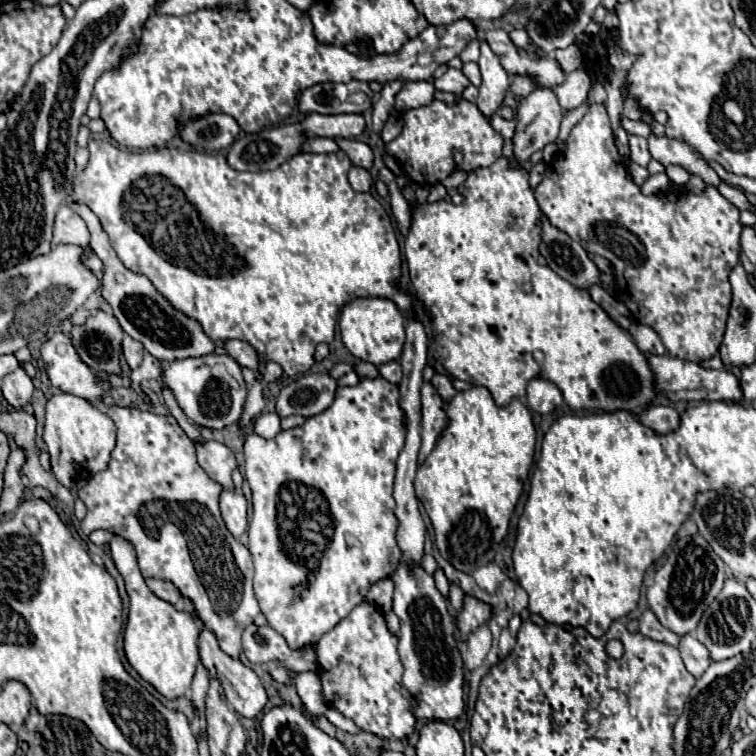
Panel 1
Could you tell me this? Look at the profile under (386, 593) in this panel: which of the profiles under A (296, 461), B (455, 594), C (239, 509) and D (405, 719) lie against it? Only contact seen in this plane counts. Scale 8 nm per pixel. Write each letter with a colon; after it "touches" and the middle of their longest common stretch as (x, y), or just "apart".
A: touches (373, 585)
B: apart
C: apart
D: touches (374, 606)

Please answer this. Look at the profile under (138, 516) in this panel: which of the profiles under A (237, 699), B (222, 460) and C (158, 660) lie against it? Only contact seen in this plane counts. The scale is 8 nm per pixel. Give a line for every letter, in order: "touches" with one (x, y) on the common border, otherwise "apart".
A: touches (218, 644)
B: touches (204, 469)
C: touches (135, 553)

